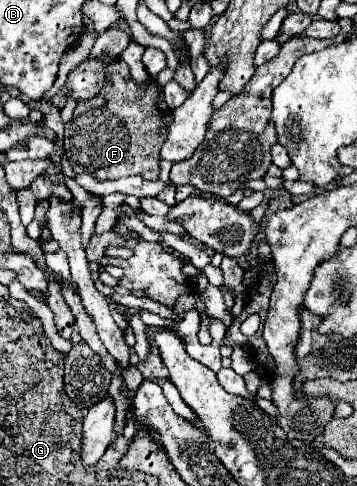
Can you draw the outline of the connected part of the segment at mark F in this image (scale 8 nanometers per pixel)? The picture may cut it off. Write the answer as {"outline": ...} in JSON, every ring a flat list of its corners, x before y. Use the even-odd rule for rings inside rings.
{"outline":[[116,61,108,67,108,85,92,101,80,101,72,119,64,125,64,147,74,173,88,173,98,181,140,175,156,181,160,175,160,147,168,135,172,109,164,101,162,87,152,79,144,89,132,81,128,65]]}

